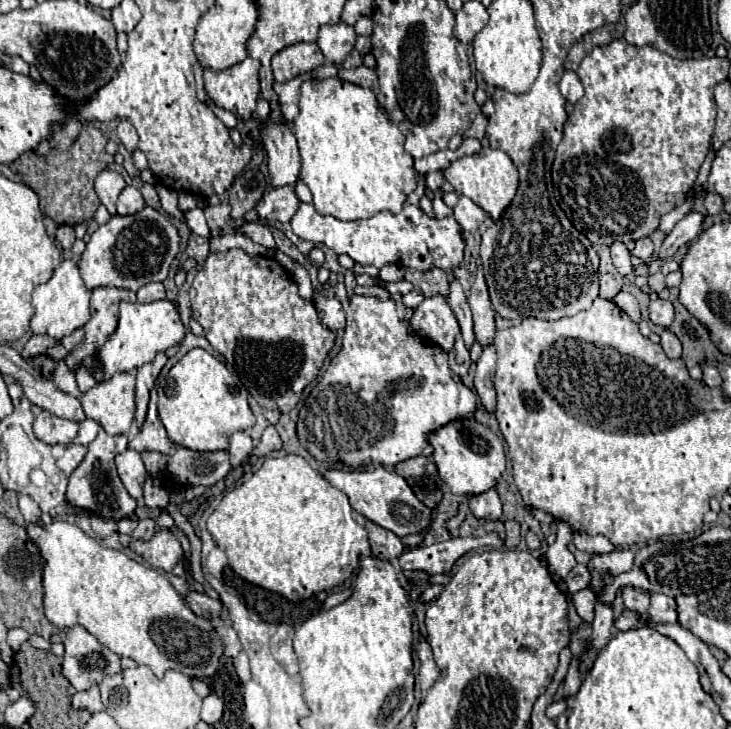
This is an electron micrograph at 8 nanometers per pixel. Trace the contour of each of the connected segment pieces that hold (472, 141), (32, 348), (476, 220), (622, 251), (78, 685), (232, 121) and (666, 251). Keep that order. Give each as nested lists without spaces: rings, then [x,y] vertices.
[[[466,138],[458,150],[454,150],[454,152],[452,150],[446,150],[446,156],[452,162],[456,158],[462,158],[462,156],[468,156],[468,154],[476,154],[476,152],[480,152],[480,148],[482,146],[480,146],[480,142],[476,138]]]
[[[44,334],[44,336],[32,336],[28,342],[26,342],[26,346],[24,346],[24,350],[20,352],[24,358],[34,358],[36,354],[42,354],[44,350],[48,350],[48,348],[52,348],[52,346],[58,346],[60,342],[58,340],[54,340],[52,336],[48,336],[48,334]]]
[[[462,196],[462,198],[458,200],[456,208],[454,208],[454,218],[456,218],[456,222],[462,226],[462,230],[466,230],[466,232],[476,232],[476,230],[484,224],[484,220],[488,218],[488,214],[486,214],[480,206],[476,206],[470,198]]]
[[[614,242],[614,244],[610,246],[610,250],[612,250],[612,262],[614,262],[614,266],[616,266],[618,274],[628,276],[634,268],[632,268],[630,252],[628,252],[626,244],[622,244],[622,242]]]
[[[74,626],[68,630],[66,640],[64,640],[64,648],[66,648],[66,652],[64,652],[62,672],[76,690],[88,690],[90,686],[100,684],[104,680],[104,676],[112,676],[122,670],[120,658],[80,626]]]
[[[208,100],[208,108],[224,122],[224,126],[226,126],[228,130],[232,130],[232,128],[236,126],[236,116],[234,116],[232,112],[228,112],[228,110],[224,110],[224,108],[216,106],[216,104],[212,104],[212,100]]]
[[[690,212],[686,214],[674,230],[666,236],[662,248],[660,248],[660,258],[670,258],[680,246],[692,242],[700,232],[704,230],[704,214],[700,212]]]

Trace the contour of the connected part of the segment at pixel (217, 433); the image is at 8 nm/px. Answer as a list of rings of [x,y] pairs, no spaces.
[[[202,348],[190,350],[166,374],[158,388],[158,416],[174,444],[198,452],[226,450],[232,432],[248,432],[254,426],[248,392],[240,378]]]

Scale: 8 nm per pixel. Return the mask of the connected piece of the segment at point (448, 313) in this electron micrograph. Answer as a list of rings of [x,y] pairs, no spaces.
[[[442,294],[424,298],[424,302],[414,310],[412,328],[416,328],[420,336],[440,344],[446,352],[454,346],[454,340],[460,334],[460,324]]]

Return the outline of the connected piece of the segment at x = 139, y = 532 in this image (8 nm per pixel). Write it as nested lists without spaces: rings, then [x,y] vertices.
[[[146,518],[146,520],[140,520],[140,524],[138,524],[138,528],[134,530],[132,538],[142,538],[142,540],[148,540],[148,538],[154,534],[154,530],[156,530],[156,524],[154,524],[154,520],[150,520],[150,518]]]

